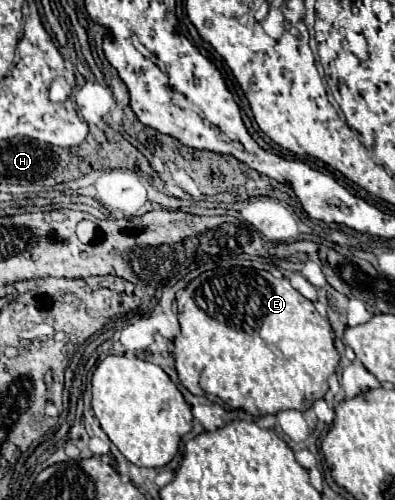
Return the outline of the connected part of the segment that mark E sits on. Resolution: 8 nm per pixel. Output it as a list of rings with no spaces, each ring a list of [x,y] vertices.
[[[215,268],[203,272],[177,292],[181,338],[175,338],[175,368],[181,386],[195,396],[219,398],[231,408],[241,408],[253,416],[277,414],[281,410],[305,412],[329,390],[329,376],[339,364],[339,352],[333,344],[335,332],[327,316],[319,314],[315,304],[301,296],[287,278],[275,278],[271,272],[255,268]]]

